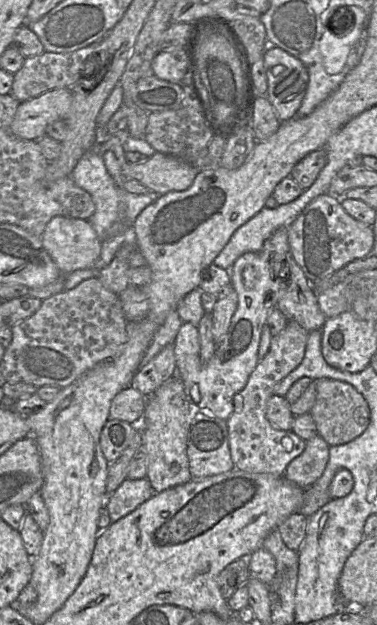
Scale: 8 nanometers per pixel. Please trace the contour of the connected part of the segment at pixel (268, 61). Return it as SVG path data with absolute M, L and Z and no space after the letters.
M274 47L263 53L267 76L267 97L280 121L293 119L307 91L309 74L304 64Z

